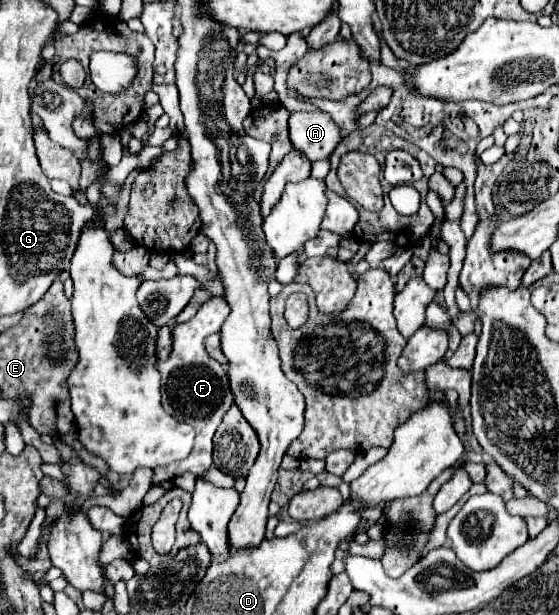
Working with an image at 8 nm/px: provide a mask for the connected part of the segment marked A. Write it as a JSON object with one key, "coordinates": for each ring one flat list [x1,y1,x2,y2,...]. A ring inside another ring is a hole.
{"coordinates":[[322,110,294,112,288,124,292,146,310,160,328,158,342,142,342,128]]}

